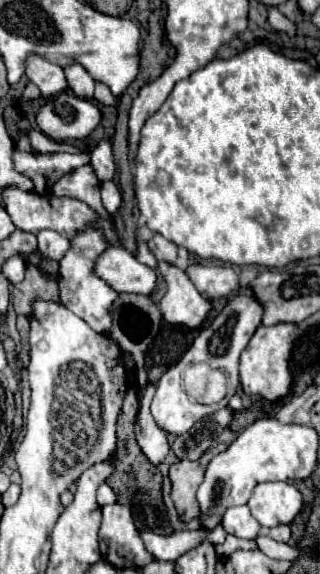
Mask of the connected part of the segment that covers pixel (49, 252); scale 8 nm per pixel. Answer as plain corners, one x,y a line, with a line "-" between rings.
40,230
38,232
38,250
46,258
60,260
64,256
64,252
68,250
68,246
70,246
70,242
66,238
62,238
60,234
56,234
54,230

